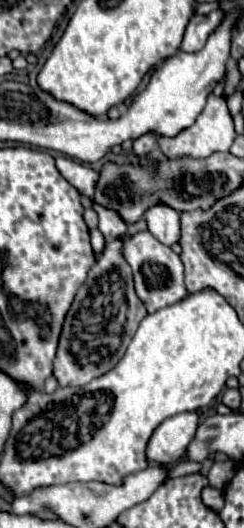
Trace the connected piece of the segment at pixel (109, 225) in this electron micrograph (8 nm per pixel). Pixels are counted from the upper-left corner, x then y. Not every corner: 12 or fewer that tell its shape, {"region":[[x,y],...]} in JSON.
{"region":[[96,209],[106,245],[64,321],[54,377],[86,385],[148,315],[122,255],[126,223]]}

